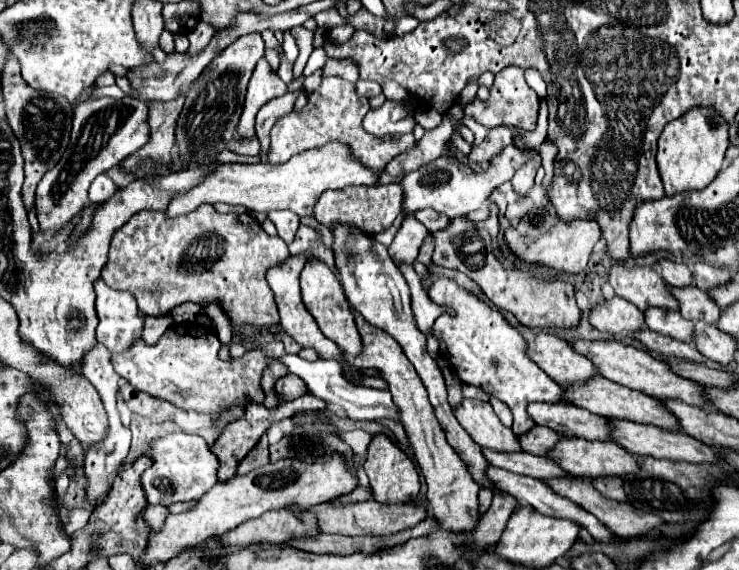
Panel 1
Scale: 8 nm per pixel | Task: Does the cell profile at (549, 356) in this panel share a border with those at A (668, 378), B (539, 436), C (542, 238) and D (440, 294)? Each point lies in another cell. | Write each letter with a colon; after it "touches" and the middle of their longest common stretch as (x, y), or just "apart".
A: touches (583, 355)
B: apart
C: apart
D: touches (539, 366)

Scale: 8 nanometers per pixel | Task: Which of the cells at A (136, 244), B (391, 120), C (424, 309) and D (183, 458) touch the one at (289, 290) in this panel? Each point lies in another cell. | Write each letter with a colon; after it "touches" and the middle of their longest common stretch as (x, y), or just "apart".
A: touches (272, 289)
B: apart
C: apart
D: apart

